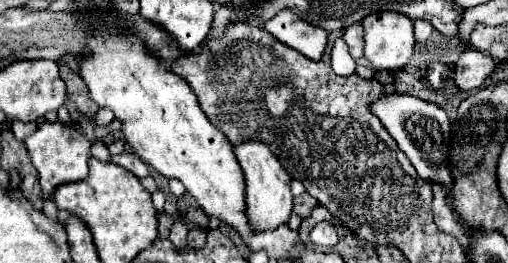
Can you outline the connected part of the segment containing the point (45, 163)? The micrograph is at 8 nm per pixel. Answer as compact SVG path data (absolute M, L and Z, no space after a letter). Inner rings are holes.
M57 120L57 122L43 122L43 124L39 124L37 132L33 132L31 136L25 138L25 146L27 146L27 152L31 156L33 166L39 172L39 184L41 184L41 190L43 190L43 196L45 196L43 212L49 218L57 220L57 208L51 202L51 194L53 194L53 190L59 184L77 182L77 180L81 180L81 174L85 178L87 162L91 158L91 142L83 134L73 130L69 124Z

